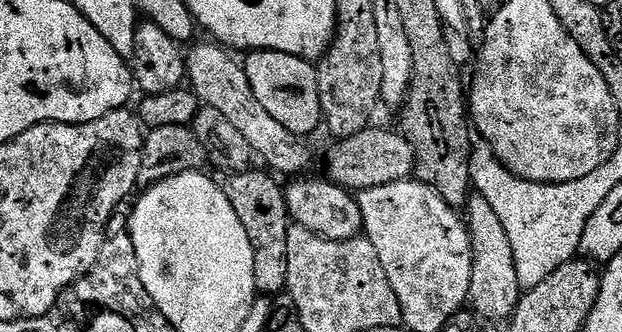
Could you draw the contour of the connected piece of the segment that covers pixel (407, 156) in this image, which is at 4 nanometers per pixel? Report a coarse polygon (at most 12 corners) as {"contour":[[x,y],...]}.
{"contour":[[369,126],[327,156],[326,179],[352,193],[408,179],[402,131]]}

